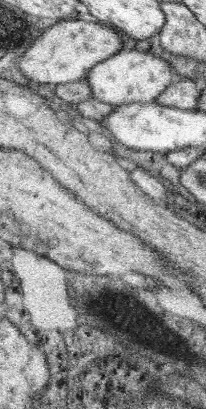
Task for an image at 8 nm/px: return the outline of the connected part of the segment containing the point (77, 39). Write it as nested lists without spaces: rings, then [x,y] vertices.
[[[77,19],[61,20],[53,27],[45,29],[43,35],[21,53],[19,74],[25,75],[25,79],[30,79],[33,83],[48,86],[85,81],[94,65],[113,57],[121,49],[121,36],[110,26]]]

